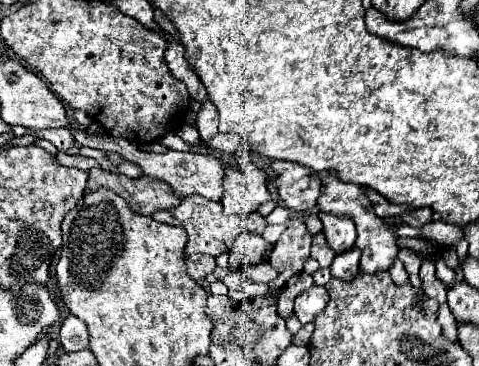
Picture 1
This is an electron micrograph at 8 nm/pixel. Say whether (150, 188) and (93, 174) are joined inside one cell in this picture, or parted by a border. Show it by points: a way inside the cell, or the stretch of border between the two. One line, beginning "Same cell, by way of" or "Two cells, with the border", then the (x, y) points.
Same cell, by way of (126, 195)

